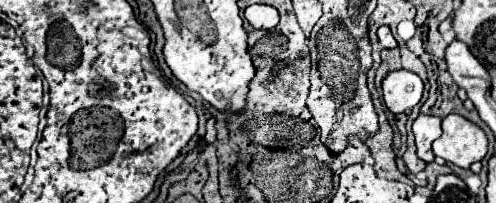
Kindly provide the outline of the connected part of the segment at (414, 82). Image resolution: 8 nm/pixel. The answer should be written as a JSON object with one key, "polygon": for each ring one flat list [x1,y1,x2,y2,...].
{"polygon":[[392,71,382,81,382,93,386,107,396,115,410,111,422,97,424,83,416,73,410,71]]}

